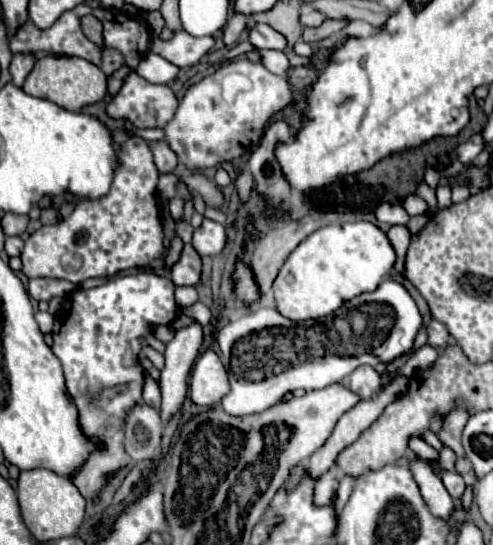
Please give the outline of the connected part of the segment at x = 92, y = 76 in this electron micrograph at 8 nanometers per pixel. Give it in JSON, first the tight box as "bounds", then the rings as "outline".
{"bounds":[22,56,106,112],"outline":[[[44,56],[36,60],[22,90],[36,98],[46,98],[68,112],[78,112],[88,104],[96,104],[106,96],[106,76],[92,62],[76,56]]]}

